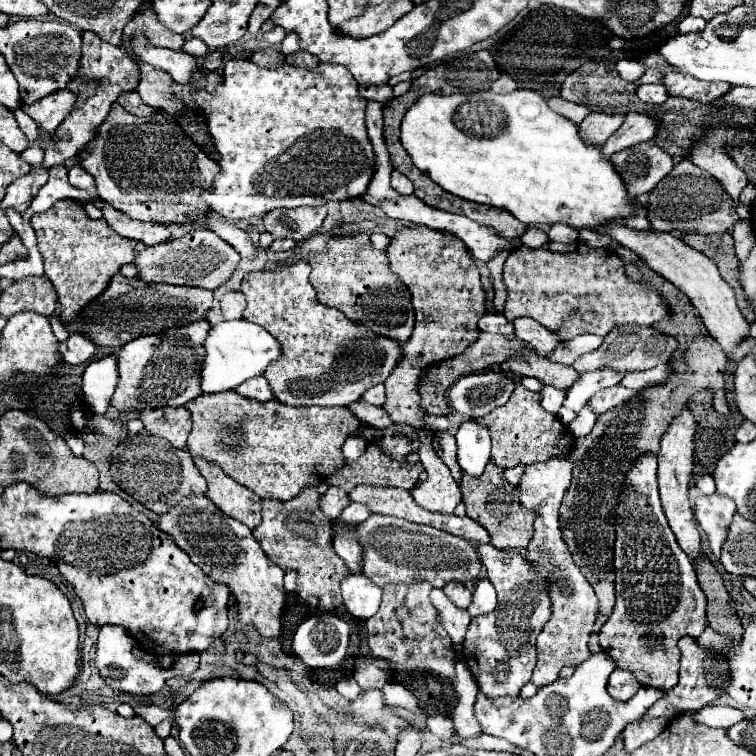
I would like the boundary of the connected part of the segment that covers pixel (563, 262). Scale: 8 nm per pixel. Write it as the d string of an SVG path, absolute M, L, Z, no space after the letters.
M547 241L539 249L521 245L507 257L503 271L509 291L503 315L509 321L531 317L549 331L559 333L561 341L585 333L605 337L611 329L625 323L649 327L671 317L671 309L667 309L667 301L659 297L657 289L627 277L619 255L607 249L591 249L583 241L569 245Z

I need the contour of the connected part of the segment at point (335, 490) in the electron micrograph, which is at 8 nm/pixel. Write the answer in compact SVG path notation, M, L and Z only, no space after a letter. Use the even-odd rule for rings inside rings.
M329 487L327 489L327 493L321 497L321 501L319 501L319 507L321 507L321 511L327 515L327 517L331 517L333 521L339 517L339 513L349 505L351 501L349 501L349 497L347 497L347 493L345 491L341 491L339 487Z

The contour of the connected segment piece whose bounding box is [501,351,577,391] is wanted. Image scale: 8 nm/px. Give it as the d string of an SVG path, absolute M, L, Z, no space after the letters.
M525 353L523 357L509 359L501 365L503 371L511 371L517 375L529 375L535 377L543 385L553 385L559 389L571 389L571 385L577 381L577 371L573 367L553 363L547 357L539 357L537 353Z

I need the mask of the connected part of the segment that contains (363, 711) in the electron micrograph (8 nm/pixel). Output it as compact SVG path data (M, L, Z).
M365 689L357 699L347 703L347 717L357 725L379 727L387 731L393 739L399 739L401 731L411 727L411 723L397 715L395 707L385 703L381 689Z

